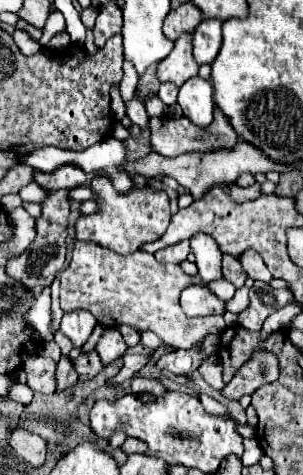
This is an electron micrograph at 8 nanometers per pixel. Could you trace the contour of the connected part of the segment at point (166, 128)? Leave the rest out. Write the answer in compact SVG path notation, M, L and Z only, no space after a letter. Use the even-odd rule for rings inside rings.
M216 108L214 110L214 120L208 128L194 128L190 120L182 118L172 118L172 116L160 116L160 118L150 118L150 148L152 152L164 156L164 158L174 158L180 154L188 152L214 152L214 150L232 150L238 144L236 132L228 128L228 120L224 120L224 114Z

